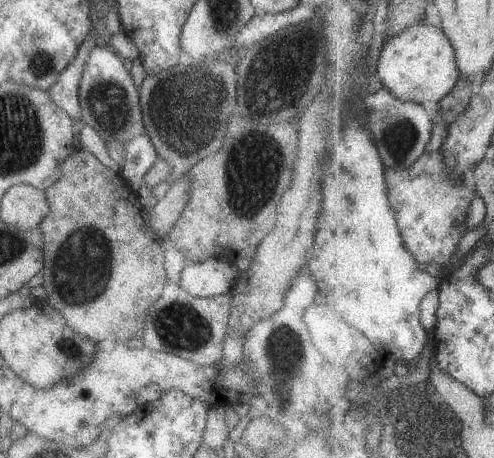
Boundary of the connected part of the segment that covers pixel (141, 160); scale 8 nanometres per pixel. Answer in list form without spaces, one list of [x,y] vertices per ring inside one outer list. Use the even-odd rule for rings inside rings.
[[[132,136],[124,142],[124,166],[120,170],[122,178],[136,190],[143,184],[144,173],[158,160],[149,136]]]

